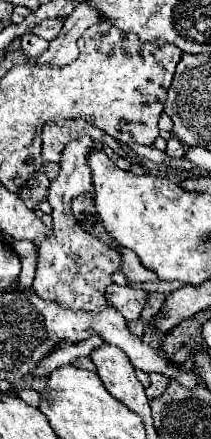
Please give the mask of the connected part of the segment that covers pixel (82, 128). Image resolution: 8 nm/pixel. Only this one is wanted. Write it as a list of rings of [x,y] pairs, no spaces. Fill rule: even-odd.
[[[57,119],[57,121],[49,121],[43,127],[43,161],[59,161],[63,147],[77,139],[89,135],[93,141],[101,141],[105,145],[109,145],[115,153],[121,153],[121,145],[105,135],[101,129],[93,127],[91,123],[85,123],[85,119]]]

